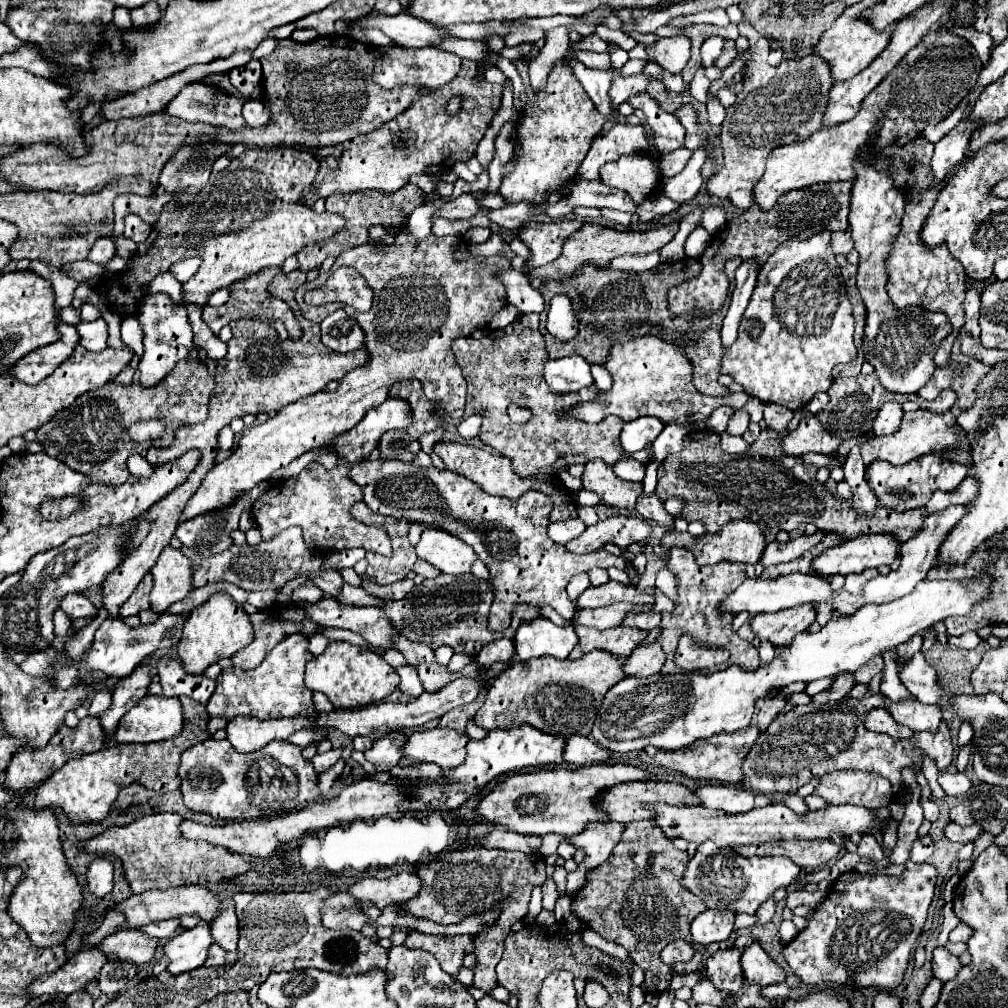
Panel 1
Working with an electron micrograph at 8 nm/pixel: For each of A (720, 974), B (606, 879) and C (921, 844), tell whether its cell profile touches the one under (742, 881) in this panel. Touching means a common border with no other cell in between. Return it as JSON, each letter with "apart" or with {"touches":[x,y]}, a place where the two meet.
{"A":"apart","B":{"touches":[687,888]},"C":"apart"}

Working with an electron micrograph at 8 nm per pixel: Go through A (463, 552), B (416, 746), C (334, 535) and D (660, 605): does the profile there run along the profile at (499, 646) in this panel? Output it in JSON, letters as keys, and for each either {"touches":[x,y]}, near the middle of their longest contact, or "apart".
{"A":"apart","B":"apart","C":"apart","D":"apart"}

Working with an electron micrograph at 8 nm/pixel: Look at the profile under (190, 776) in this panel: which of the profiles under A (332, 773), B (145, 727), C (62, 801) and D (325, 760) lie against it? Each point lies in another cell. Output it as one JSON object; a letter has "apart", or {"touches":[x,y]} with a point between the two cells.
{"A":{"touches":[318,787]},"B":"apart","C":{"touches":[181,756]},"D":{"touches":[313,767]}}

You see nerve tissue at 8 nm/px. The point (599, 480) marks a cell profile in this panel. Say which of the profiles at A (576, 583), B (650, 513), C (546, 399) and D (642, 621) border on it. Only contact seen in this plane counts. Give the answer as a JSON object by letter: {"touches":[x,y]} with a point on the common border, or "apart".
{"A":"apart","B":{"touches":[636,501]},"C":{"touches":[600,459]},"D":"apart"}

